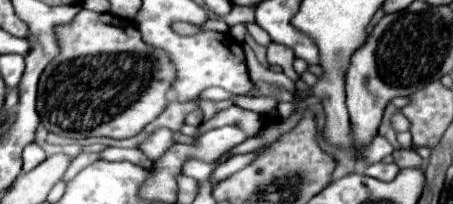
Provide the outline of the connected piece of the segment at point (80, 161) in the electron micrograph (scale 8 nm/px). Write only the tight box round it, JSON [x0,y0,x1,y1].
[64,152,100,182]

